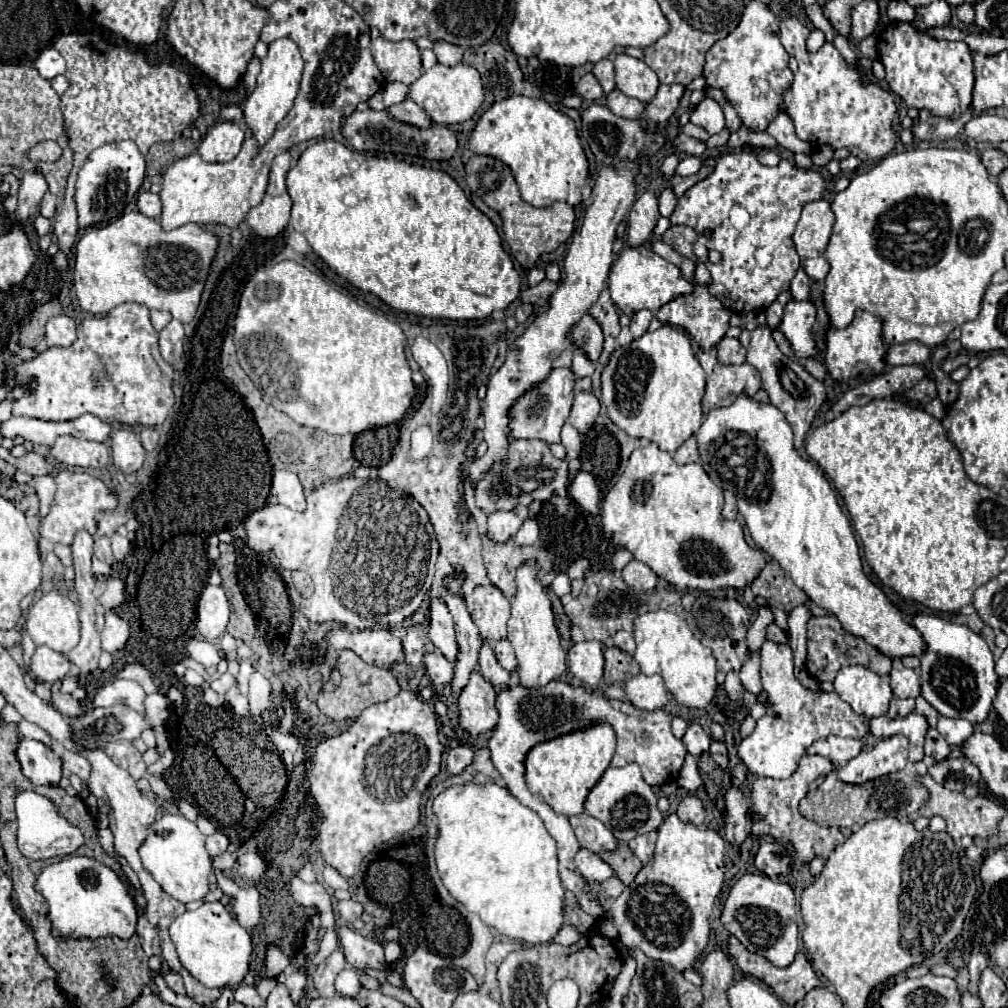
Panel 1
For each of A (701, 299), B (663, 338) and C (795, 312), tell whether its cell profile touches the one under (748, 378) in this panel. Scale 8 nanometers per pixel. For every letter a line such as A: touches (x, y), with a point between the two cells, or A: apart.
A: touches (706, 348)
B: touches (705, 382)
C: apart

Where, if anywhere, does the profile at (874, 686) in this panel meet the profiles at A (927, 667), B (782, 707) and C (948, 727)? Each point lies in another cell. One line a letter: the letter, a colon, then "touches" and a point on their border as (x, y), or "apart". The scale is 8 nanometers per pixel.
A: apart
B: touches (846, 702)
C: apart

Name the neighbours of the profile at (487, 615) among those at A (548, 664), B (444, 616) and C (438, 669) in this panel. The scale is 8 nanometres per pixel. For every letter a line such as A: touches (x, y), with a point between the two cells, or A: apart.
A: touches (509, 618)
B: apart
C: apart

